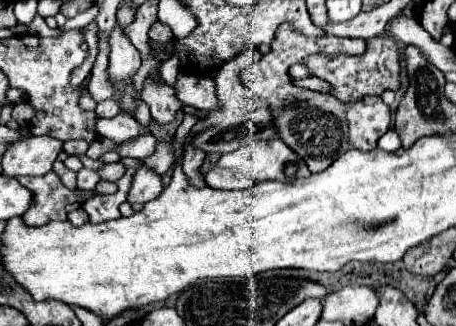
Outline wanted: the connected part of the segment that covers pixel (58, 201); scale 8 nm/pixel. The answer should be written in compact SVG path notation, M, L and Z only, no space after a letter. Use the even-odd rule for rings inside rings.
M49 171L41 177L17 177L17 181L33 189L33 203L23 215L23 223L29 227L41 227L51 221L63 221L69 211L79 207L87 197L93 197L95 191L79 191L67 189L59 181L59 177Z

